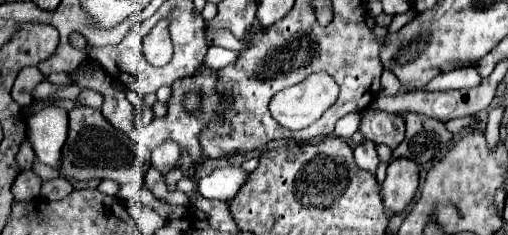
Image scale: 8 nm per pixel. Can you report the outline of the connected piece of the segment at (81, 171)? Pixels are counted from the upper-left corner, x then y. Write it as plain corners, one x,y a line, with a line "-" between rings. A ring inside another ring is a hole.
79,105
69,111
69,139
63,147
63,167
61,177
71,177
77,181
89,179
111,179
119,183
118,198
127,206
141,204
143,207
153,209
163,219
181,219
187,215
185,207
169,205
161,199
157,199
145,186
145,173
149,169
149,163
143,167
143,159
139,157
137,147
131,143
131,149
119,149
123,145
123,133
117,131
99,109
91,109
85,105

